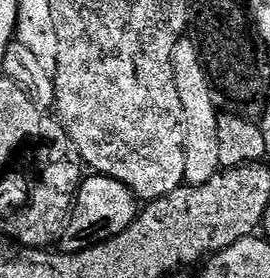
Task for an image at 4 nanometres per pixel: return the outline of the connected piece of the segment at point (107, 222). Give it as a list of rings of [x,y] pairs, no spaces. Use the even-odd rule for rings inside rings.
[[[88,176],[81,180],[80,189],[76,193],[76,204],[72,206],[72,216],[58,242],[59,248],[66,253],[81,253],[98,243],[106,243],[126,231],[126,227],[130,227],[136,220],[138,198],[131,189],[113,177]]]

